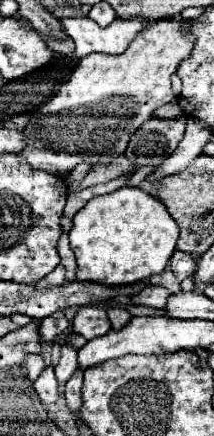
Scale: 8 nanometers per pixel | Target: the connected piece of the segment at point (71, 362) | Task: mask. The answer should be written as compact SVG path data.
M65 343L63 351L61 351L61 359L55 367L55 377L57 377L59 387L63 387L69 381L69 377L75 373L75 369L77 369L77 351Z

